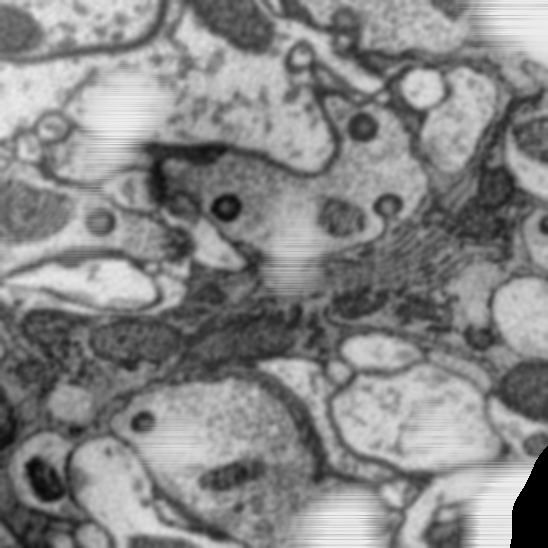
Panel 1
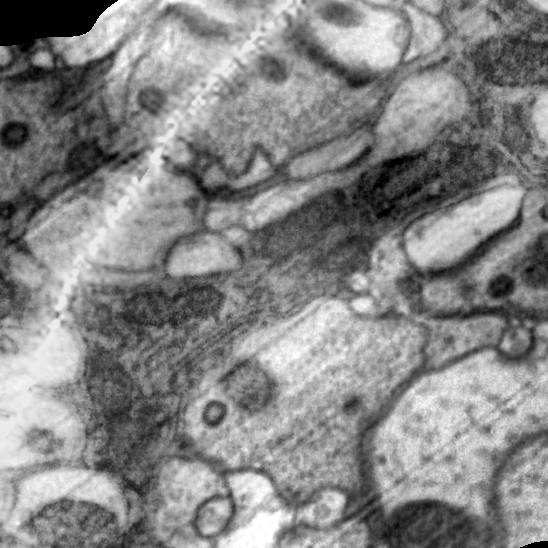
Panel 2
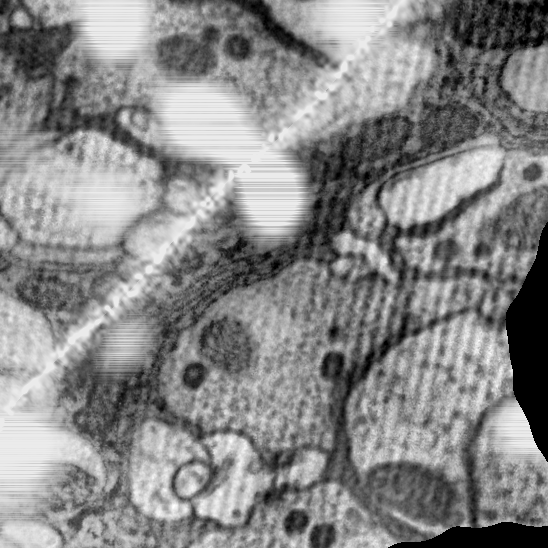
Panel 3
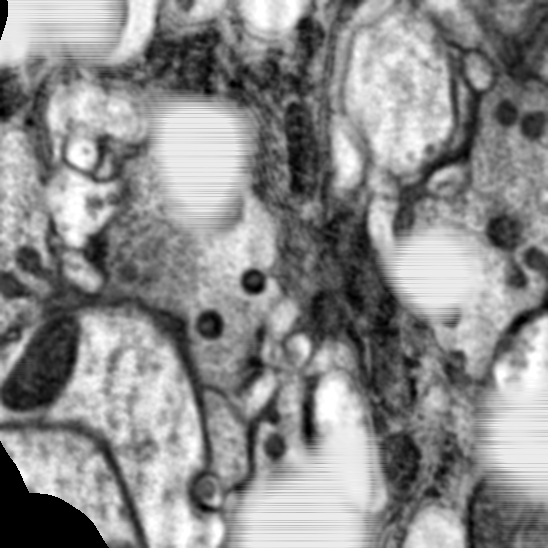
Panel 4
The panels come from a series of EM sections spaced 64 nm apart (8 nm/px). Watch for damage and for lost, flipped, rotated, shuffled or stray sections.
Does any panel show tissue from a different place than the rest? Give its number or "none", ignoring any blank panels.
none

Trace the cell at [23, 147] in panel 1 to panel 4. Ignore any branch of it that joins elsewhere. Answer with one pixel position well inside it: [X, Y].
[231, 502]

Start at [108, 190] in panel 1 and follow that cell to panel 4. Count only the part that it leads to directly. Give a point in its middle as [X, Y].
[257, 396]

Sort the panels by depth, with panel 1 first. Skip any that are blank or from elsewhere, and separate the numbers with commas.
1, 4, 3, 2

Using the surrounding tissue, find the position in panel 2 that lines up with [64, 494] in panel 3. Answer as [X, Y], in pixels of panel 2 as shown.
[83, 531]

